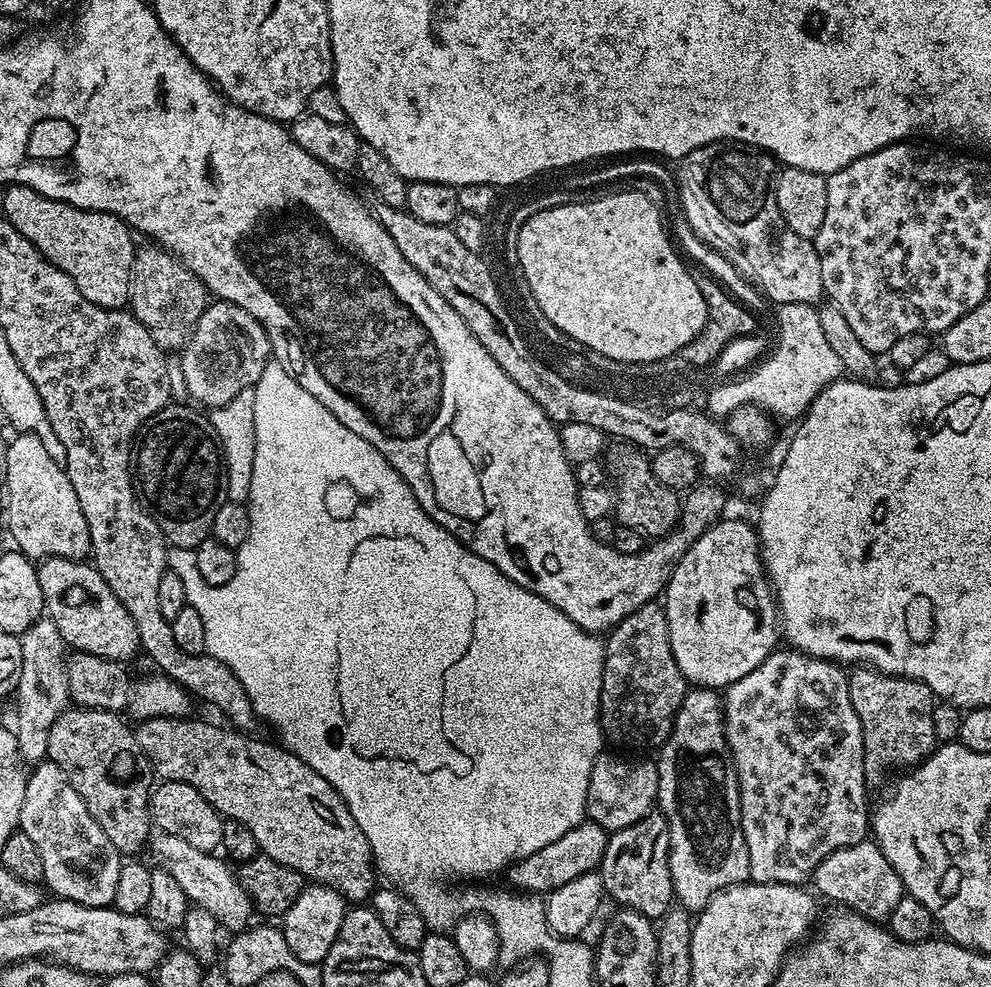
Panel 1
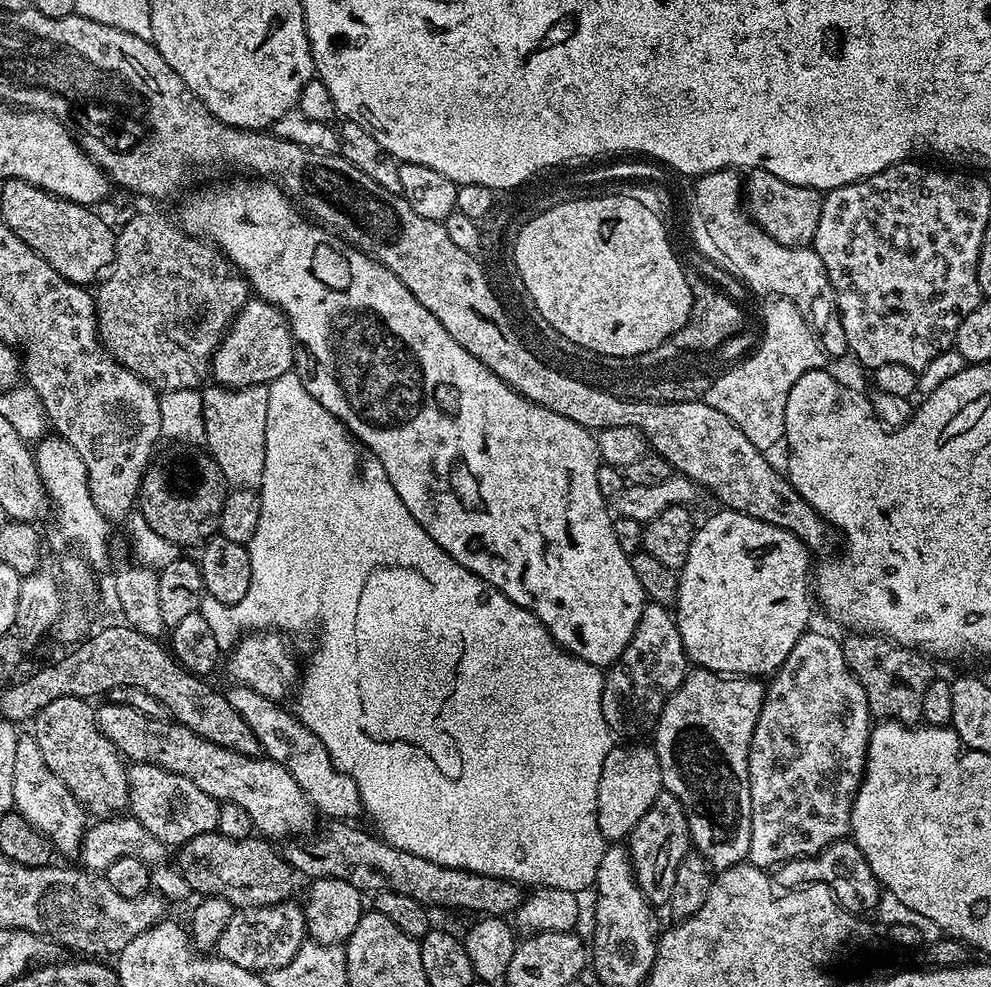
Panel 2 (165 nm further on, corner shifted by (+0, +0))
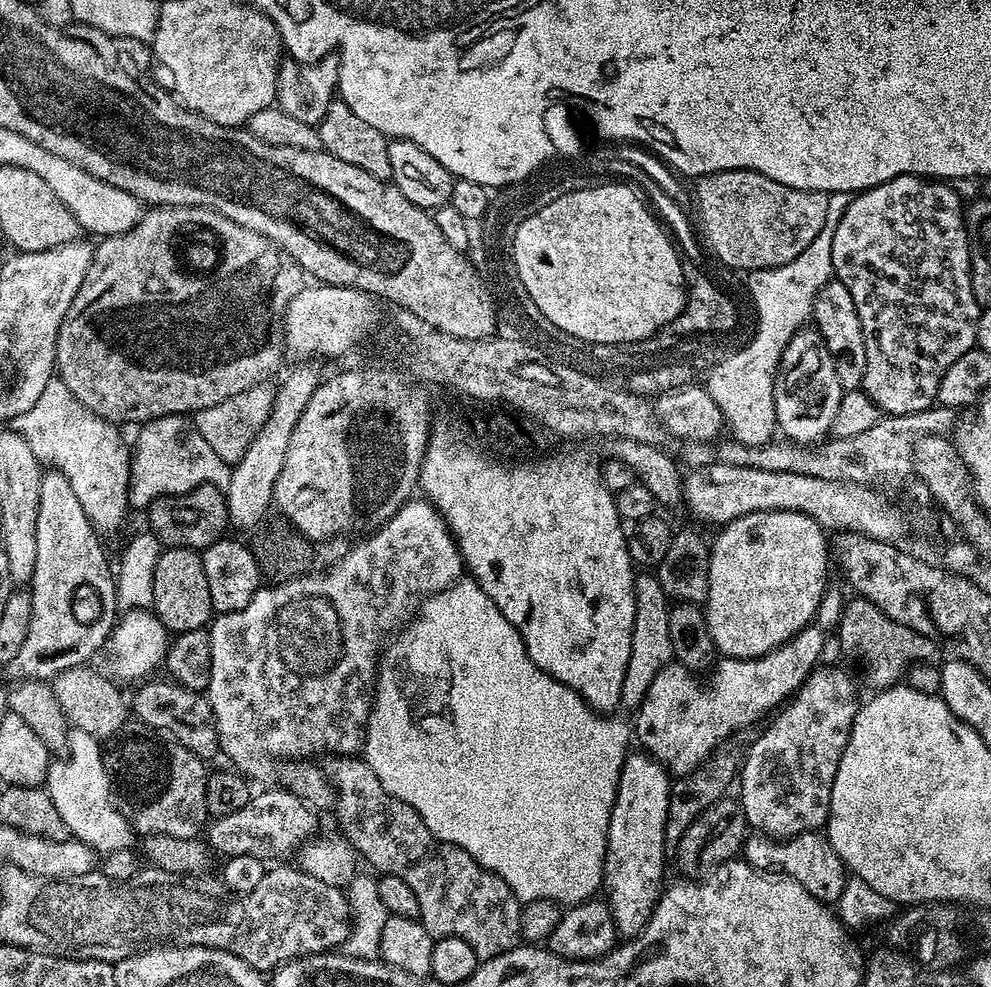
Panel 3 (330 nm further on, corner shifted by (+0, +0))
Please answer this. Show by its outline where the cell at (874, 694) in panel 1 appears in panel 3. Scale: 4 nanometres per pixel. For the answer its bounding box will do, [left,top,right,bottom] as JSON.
[839,598,938,690]

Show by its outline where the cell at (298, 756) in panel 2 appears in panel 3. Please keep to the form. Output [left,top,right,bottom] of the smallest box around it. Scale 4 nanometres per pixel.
[326,755,522,962]

